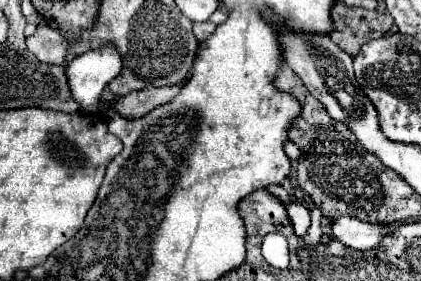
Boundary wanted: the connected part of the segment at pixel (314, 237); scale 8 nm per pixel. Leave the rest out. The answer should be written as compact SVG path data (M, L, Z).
M312 205L311 208L311 226L309 227L307 234L302 237L302 240L304 242L309 242L312 245L318 245L318 243L321 243L321 218L322 218L322 212L316 205Z

